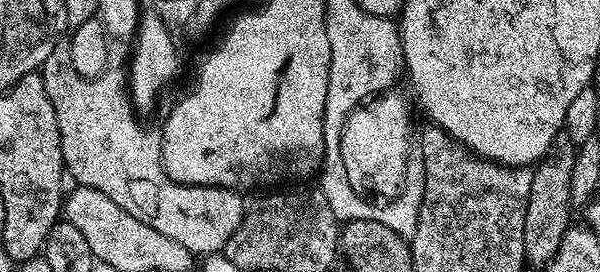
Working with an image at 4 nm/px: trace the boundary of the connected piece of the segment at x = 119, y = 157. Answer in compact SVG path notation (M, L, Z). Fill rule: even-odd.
M122 93L115 101L54 101L57 111L57 127L61 131L61 151L66 172L75 180L76 186L84 185L109 195L117 207L129 211L133 219L141 219L153 231L181 243L192 255L215 255L229 243L233 231L241 227L245 204L244 194L233 189L222 189L212 185L182 185L165 171L163 147L158 132L150 133L137 116L128 94Z

